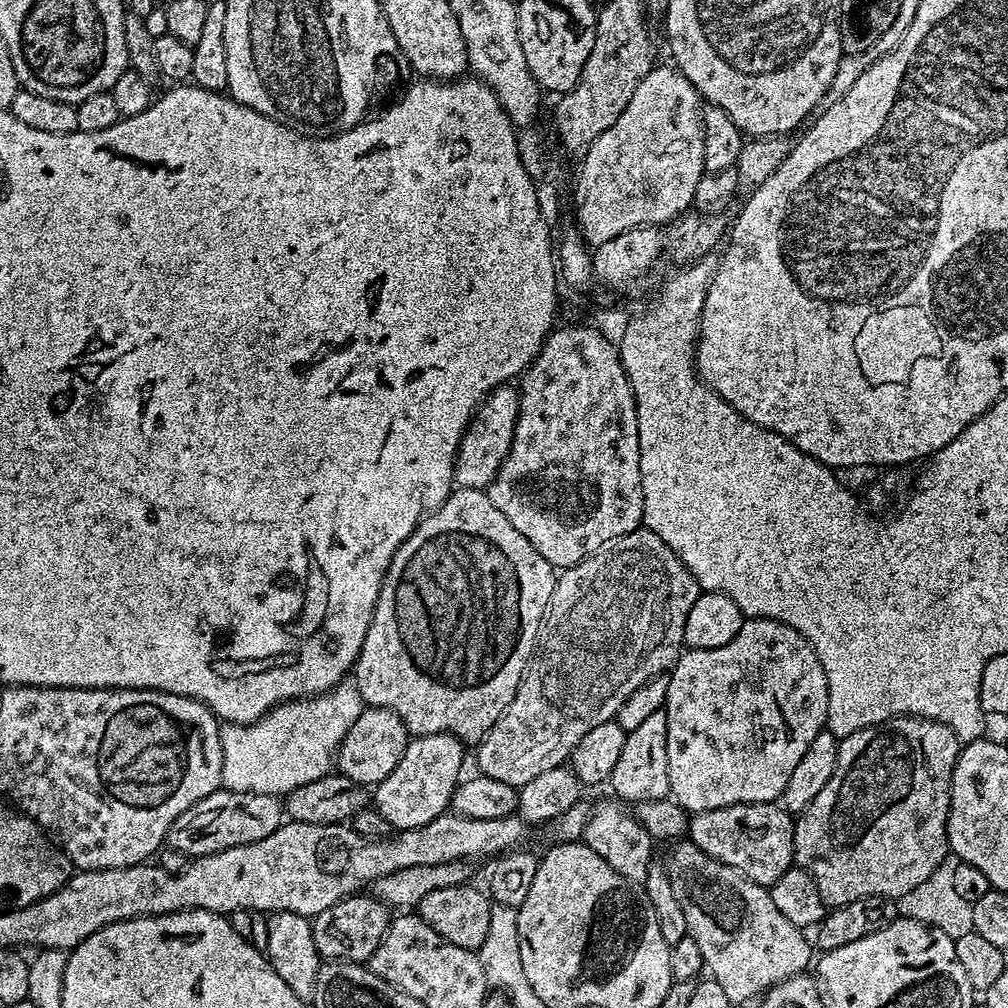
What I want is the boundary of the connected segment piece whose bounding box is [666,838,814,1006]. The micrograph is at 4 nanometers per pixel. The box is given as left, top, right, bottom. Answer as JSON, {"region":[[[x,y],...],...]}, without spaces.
{"region":[[[687,838],[673,843],[671,848],[672,853],[669,854],[668,860],[666,859],[666,867],[670,884],[674,886],[674,898],[678,898],[686,914],[688,935],[694,938],[694,942],[698,942],[702,950],[707,975],[716,980],[718,986],[722,986],[732,1005],[751,1005],[768,989],[792,976],[801,975],[807,969],[804,967],[807,966],[808,959],[809,964],[813,959],[813,945],[809,937],[808,940],[804,937],[807,936],[805,929],[794,926],[794,922],[788,921],[778,911],[778,906],[774,906],[771,891],[765,885],[754,883],[738,870],[718,862],[718,858],[710,858],[710,854],[698,850],[698,846],[694,846]]]}

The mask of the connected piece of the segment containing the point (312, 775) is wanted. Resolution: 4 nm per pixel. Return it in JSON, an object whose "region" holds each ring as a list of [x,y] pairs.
{"region":[[[345,678],[329,692],[322,692],[319,696],[278,704],[252,724],[221,723],[220,741],[224,755],[221,785],[229,792],[253,792],[283,798],[289,792],[298,790],[298,786],[306,786],[306,782],[318,782],[318,778],[333,771],[336,750],[340,747],[342,738],[346,738],[346,730],[350,730],[350,726],[358,722],[358,714],[362,714],[365,707],[362,694],[358,694],[355,679]]]}

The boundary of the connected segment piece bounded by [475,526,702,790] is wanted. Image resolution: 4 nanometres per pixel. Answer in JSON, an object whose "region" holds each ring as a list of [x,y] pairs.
{"region":[[[643,526],[612,541],[608,547],[590,554],[574,566],[563,569],[557,575],[554,594],[550,598],[548,610],[544,614],[544,623],[540,625],[540,634],[536,637],[536,649],[533,650],[532,657],[529,658],[526,670],[522,674],[522,682],[514,694],[514,702],[510,702],[510,706],[506,706],[502,718],[498,718],[498,722],[494,722],[494,726],[484,735],[484,739],[475,749],[475,752],[477,751],[476,764],[480,767],[477,768],[479,775],[498,778],[498,782],[506,782],[519,790],[526,782],[530,782],[530,778],[535,778],[545,770],[561,767],[569,759],[574,746],[578,746],[578,742],[582,742],[582,738],[586,738],[586,734],[590,734],[590,730],[594,730],[594,726],[602,726],[602,722],[615,720],[622,702],[626,702],[626,698],[630,698],[630,694],[634,694],[634,690],[638,690],[646,681],[653,680],[655,676],[665,675],[675,664],[684,648],[686,618],[701,591],[700,583],[692,577],[688,567],[678,558],[678,554],[674,554],[674,550],[670,550],[670,546],[666,542],[662,542],[662,538],[658,538],[658,534],[654,534]]]}

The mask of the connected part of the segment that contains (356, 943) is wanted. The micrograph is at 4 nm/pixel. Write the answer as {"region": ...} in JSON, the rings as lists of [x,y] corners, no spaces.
{"region":[[[353,894],[313,917],[312,933],[321,959],[367,963],[391,924],[392,912],[384,901],[370,894]]]}

